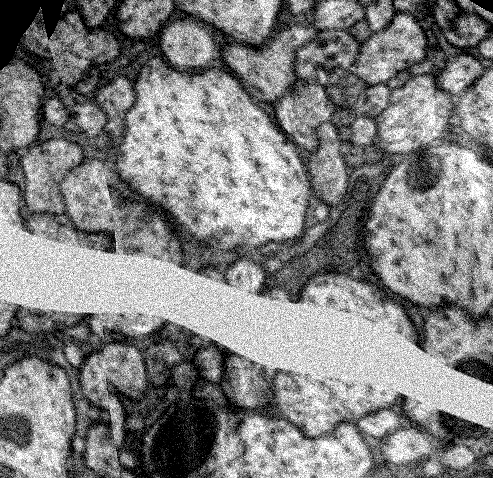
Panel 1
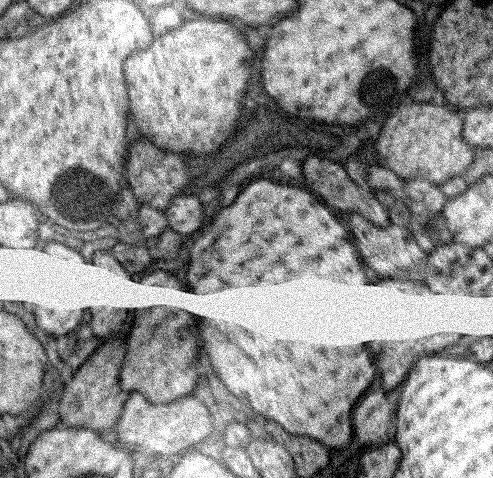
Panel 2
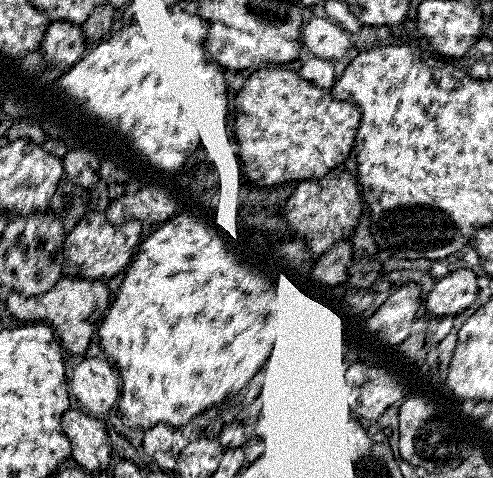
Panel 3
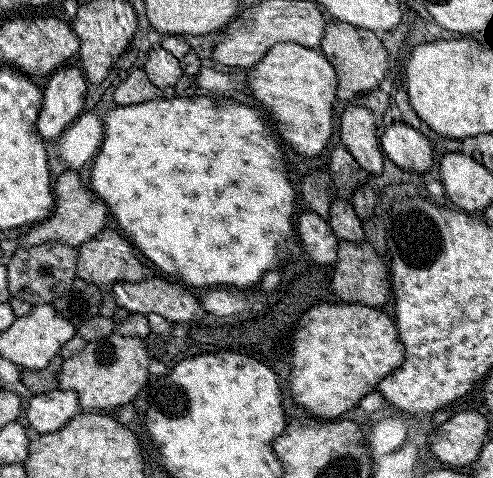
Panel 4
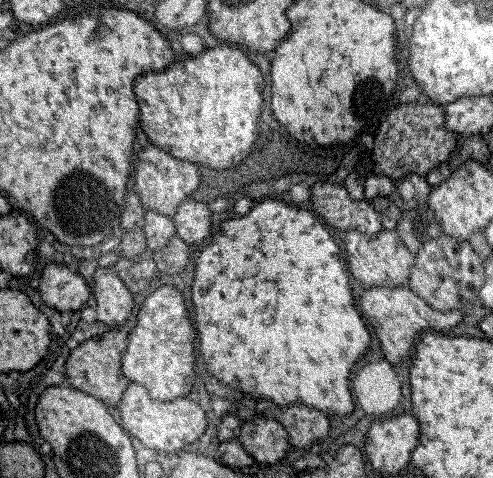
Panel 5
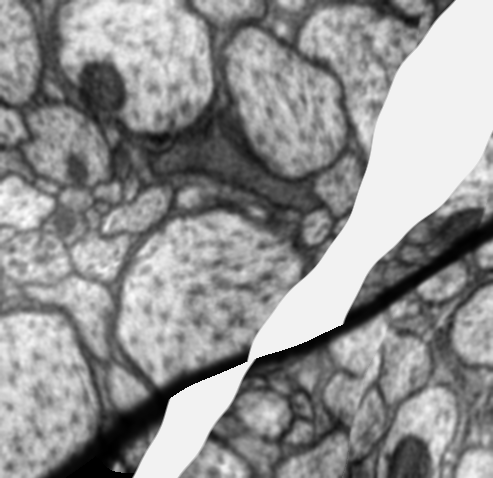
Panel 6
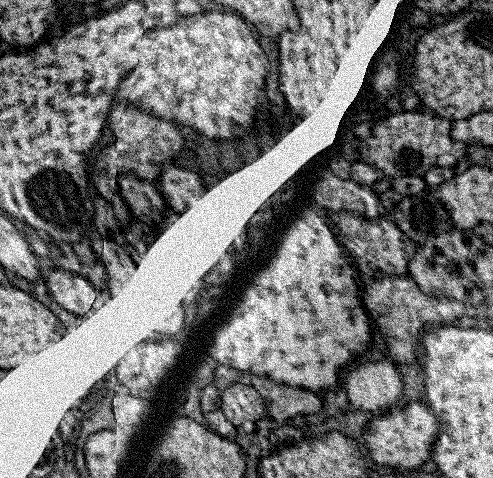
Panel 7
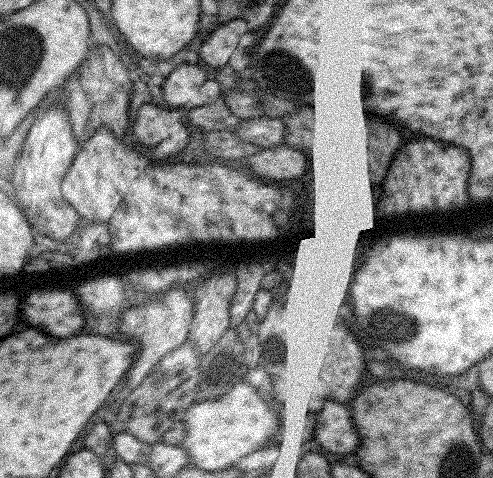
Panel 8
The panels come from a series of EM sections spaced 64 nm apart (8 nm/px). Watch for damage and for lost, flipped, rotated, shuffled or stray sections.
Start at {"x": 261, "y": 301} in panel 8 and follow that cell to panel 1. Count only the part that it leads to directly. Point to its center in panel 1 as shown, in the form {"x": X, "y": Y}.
{"x": 363, "y": 132}

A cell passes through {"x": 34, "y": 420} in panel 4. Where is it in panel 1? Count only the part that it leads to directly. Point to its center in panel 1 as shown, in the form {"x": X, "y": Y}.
{"x": 463, "y": 70}

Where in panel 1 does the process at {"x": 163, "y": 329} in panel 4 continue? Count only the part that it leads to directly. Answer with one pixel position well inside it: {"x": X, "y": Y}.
{"x": 353, "y": 153}

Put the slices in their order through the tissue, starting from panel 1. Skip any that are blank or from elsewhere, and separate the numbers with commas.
1, 3, 2, 5, 6, 4, 7, 8

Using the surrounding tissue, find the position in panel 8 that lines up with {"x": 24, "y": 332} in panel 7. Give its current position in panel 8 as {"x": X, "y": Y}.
{"x": 153, "y": 22}

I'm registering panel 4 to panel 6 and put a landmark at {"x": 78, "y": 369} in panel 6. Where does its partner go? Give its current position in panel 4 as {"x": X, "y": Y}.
{"x": 35, "y": 175}

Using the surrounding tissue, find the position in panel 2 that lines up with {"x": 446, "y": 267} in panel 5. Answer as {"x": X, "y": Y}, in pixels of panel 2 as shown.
{"x": 458, "y": 267}

